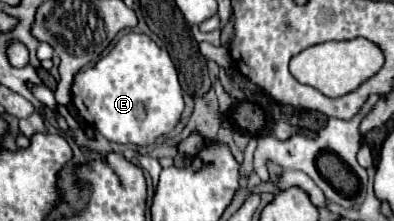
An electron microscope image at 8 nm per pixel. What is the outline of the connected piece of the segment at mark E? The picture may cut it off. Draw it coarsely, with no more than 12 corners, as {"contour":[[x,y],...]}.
{"contour":[[129,32],[75,74],[71,100],[107,140],[153,144],[183,92],[169,54]]}

